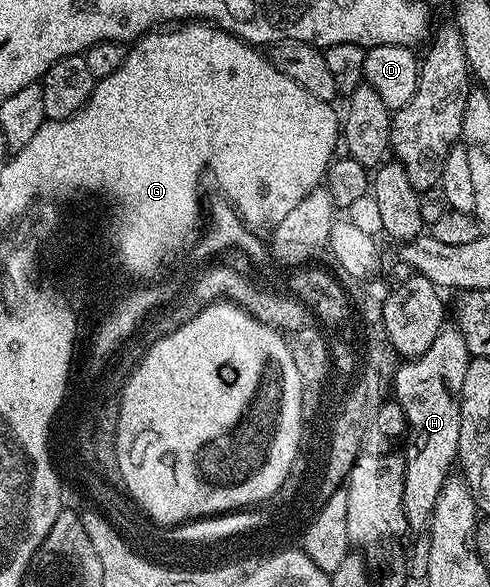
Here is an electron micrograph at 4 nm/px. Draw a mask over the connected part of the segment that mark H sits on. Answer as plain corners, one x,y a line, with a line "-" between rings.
447,326
437,334
433,346
429,346
425,354
404,359
395,369
393,400
399,404
406,420
403,509
407,515
407,527
412,533
422,533
426,529
443,484
452,475
451,467
454,469
459,459
459,391
465,382
465,370
469,370
472,359
459,329

